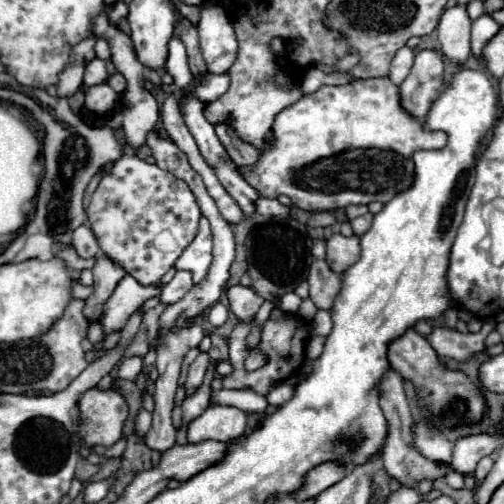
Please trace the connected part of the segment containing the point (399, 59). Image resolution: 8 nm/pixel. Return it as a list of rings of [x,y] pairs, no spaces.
[[[402,47],[402,49],[394,55],[394,59],[392,59],[390,79],[392,79],[396,85],[400,85],[400,83],[408,77],[412,65],[414,65],[414,51],[412,51],[410,47]]]

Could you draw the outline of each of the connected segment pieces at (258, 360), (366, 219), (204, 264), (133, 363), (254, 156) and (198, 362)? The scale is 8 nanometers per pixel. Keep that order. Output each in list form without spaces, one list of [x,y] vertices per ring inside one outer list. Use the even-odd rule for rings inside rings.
[[[254,349],[248,357],[246,357],[246,371],[258,371],[266,365],[266,353],[260,349]]]
[[[366,213],[362,217],[356,217],[356,219],[350,221],[350,225],[354,229],[354,235],[364,235],[370,229],[370,225],[372,225],[372,215]]]
[[[202,217],[198,231],[196,231],[196,237],[178,257],[176,269],[192,271],[194,283],[200,283],[204,279],[210,263],[212,263],[212,233],[210,233],[208,219]]]
[[[142,357],[122,359],[122,363],[118,365],[118,377],[126,379],[126,381],[134,381],[138,377],[138,373],[142,371],[142,363],[144,363]]]
[[[220,123],[214,127],[216,129],[216,135],[218,139],[222,141],[224,149],[228,151],[230,159],[238,165],[238,167],[246,167],[246,165],[256,165],[258,159],[260,159],[260,153],[250,145],[250,143],[244,143],[236,137],[234,129],[228,125],[228,123]]]
[[[200,353],[188,367],[188,377],[186,377],[186,383],[184,383],[184,389],[186,389],[186,397],[188,395],[194,395],[198,391],[198,387],[202,385],[202,379],[206,375],[206,369],[210,367],[210,357],[208,353]]]

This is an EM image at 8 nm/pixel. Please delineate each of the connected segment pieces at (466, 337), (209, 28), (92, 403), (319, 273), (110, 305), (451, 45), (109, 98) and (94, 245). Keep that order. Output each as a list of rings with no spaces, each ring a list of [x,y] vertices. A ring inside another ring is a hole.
[[[484,323],[482,331],[478,333],[460,333],[456,329],[446,329],[446,327],[436,327],[426,339],[430,345],[436,349],[436,353],[442,359],[454,359],[454,361],[468,361],[470,357],[482,353],[484,347],[484,337],[494,329],[496,323]]]
[[[218,1],[206,3],[198,23],[200,51],[210,73],[226,73],[236,59],[238,43],[234,27]]]
[[[92,387],[78,401],[78,409],[80,409],[82,419],[76,425],[76,431],[86,447],[98,447],[98,445],[112,447],[122,437],[122,429],[128,419],[128,405],[120,393],[114,393],[110,389],[102,391],[100,387]]]
[[[316,239],[312,243],[312,265],[308,285],[310,285],[310,299],[318,309],[330,309],[334,297],[340,291],[340,275],[330,271],[324,255],[326,255],[326,241]]]
[[[126,275],[114,289],[112,297],[102,307],[100,321],[104,325],[104,331],[110,333],[122,329],[128,317],[136,309],[140,309],[144,301],[148,301],[150,297],[158,297],[160,293],[162,293],[160,283],[154,283],[154,287],[142,287],[142,283],[138,283],[132,275]]]
[[[456,5],[452,9],[446,9],[440,23],[438,23],[438,41],[440,51],[454,63],[464,65],[470,51],[470,19],[466,15],[464,5]]]
[[[100,83],[86,89],[86,107],[94,113],[110,113],[118,103],[118,93],[108,85]]]
[[[82,225],[74,231],[74,237],[72,237],[72,247],[78,251],[78,255],[82,259],[92,259],[96,257],[96,253],[100,251],[98,247],[98,241],[94,239],[94,233],[90,231],[88,225]]]

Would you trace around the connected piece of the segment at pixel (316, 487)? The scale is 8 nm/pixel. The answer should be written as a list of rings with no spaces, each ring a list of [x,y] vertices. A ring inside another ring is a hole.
[[[322,463],[316,469],[312,469],[306,477],[304,487],[294,495],[298,499],[310,499],[320,495],[324,489],[328,489],[330,485],[338,483],[342,477],[346,475],[346,467],[338,465],[338,463]]]

